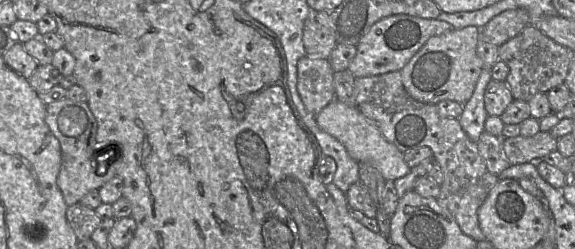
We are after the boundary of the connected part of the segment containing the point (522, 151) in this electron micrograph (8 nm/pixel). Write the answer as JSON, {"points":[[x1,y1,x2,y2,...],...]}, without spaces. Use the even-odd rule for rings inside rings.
{"points":[[539,131,531,137,518,135,502,140,503,153,510,165,536,163,557,150,558,139,549,131]]}

